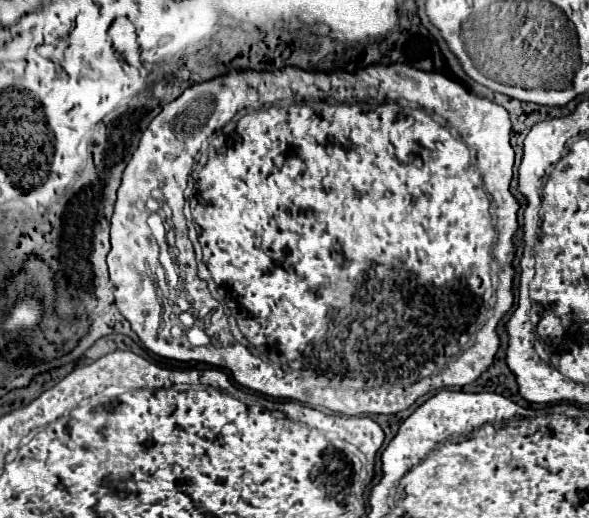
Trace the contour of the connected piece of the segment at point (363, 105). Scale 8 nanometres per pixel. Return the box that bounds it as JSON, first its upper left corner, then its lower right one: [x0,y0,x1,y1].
[107,63,517,417]

